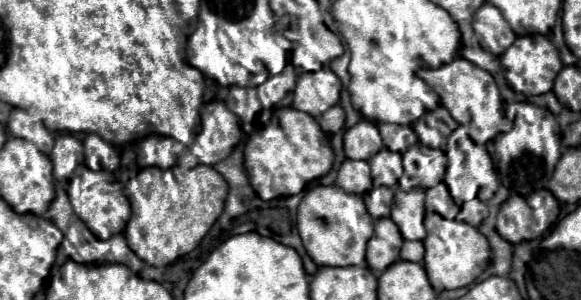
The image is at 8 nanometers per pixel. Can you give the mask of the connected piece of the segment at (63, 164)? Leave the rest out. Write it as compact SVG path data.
M69 133L57 135L50 160L54 164L54 178L62 184L68 184L76 166L84 160L82 142Z

